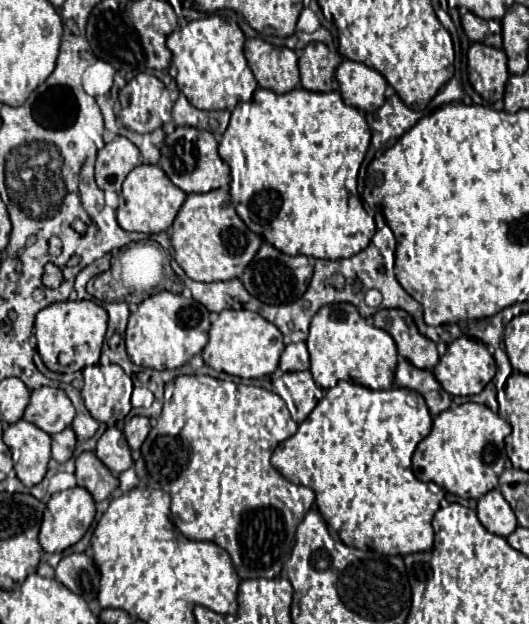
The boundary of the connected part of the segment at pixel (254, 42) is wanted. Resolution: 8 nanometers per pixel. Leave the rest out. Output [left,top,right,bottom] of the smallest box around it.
[245,37,299,93]

